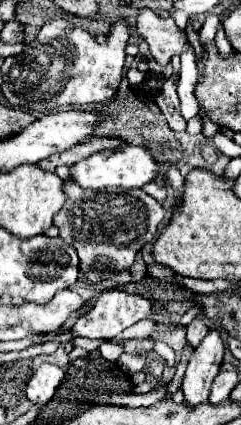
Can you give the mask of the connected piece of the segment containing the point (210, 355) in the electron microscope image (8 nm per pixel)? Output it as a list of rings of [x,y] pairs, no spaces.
[[[211,330],[193,350],[187,372],[183,376],[183,394],[189,406],[197,406],[209,398],[211,382],[219,374],[223,354],[225,354],[225,342],[217,330]]]

